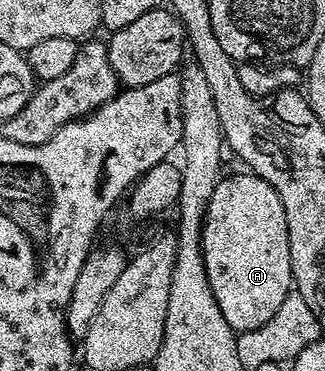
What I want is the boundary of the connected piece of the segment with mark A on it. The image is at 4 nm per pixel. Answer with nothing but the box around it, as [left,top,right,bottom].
[201,171,294,334]

